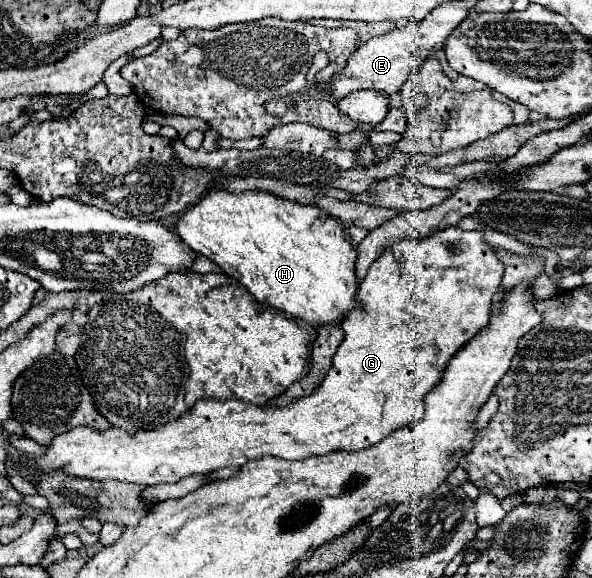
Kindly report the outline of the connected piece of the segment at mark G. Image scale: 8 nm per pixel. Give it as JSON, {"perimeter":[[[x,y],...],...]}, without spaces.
{"perimeter":[[[448,227],[444,231],[438,231],[430,237],[424,239],[402,239],[398,243],[394,243],[390,249],[386,249],[382,253],[382,257],[378,261],[374,261],[368,269],[368,275],[364,277],[364,281],[360,283],[360,289],[356,293],[356,299],[360,303],[360,307],[352,309],[348,313],[348,317],[342,321],[342,329],[344,329],[344,341],[340,343],[338,351],[332,357],[332,367],[328,369],[326,377],[322,379],[322,383],[314,389],[312,395],[306,395],[302,399],[296,399],[292,403],[288,403],[286,407],[278,407],[278,405],[254,405],[254,403],[246,403],[240,399],[200,399],[192,409],[188,409],[184,415],[180,415],[178,419],[158,427],[158,429],[148,429],[148,431],[136,431],[134,435],[128,435],[124,429],[116,429],[110,427],[106,431],[98,431],[94,427],[88,425],[80,425],[74,427],[72,431],[66,431],[58,437],[54,437],[50,441],[50,445],[46,445],[46,453],[42,455],[28,455],[28,453],[20,453],[22,457],[22,469],[28,471],[32,477],[40,475],[40,473],[50,473],[50,471],[58,471],[62,469],[66,475],[70,477],[82,477],[82,479],[94,479],[94,481],[106,481],[106,479],[116,479],[122,483],[140,483],[140,485],[162,485],[162,483],[176,483],[182,477],[194,475],[194,473],[212,473],[218,471],[222,467],[242,467],[248,461],[266,457],[266,455],[274,455],[274,457],[286,457],[286,459],[302,459],[302,457],[310,457],[310,455],[322,455],[322,453],[330,453],[336,449],[344,449],[344,451],[360,451],[366,449],[378,441],[382,441],[382,437],[386,437],[390,431],[422,417],[424,413],[424,397],[426,393],[430,393],[430,389],[434,389],[440,381],[442,381],[442,373],[448,365],[448,361],[454,357],[454,353],[458,353],[470,339],[474,339],[474,335],[478,331],[482,331],[490,319],[490,301],[492,295],[498,291],[500,287],[500,279],[502,279],[502,263],[498,261],[494,249],[482,239],[482,231],[464,231],[460,227]]]}

